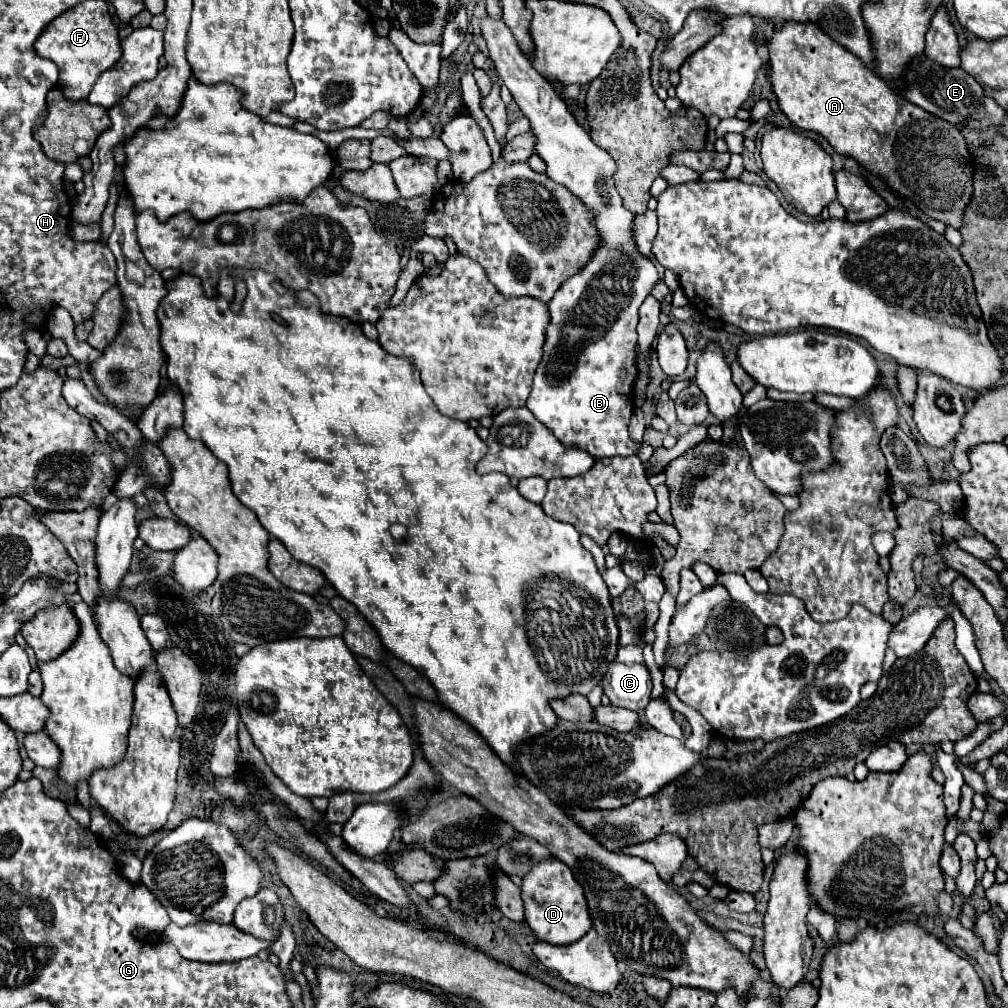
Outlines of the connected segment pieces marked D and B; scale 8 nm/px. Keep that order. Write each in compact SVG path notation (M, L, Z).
M552 858L550 862L542 862L542 866L534 866L534 870L530 870L530 874L524 876L522 900L526 924L532 928L540 942L568 946L570 942L578 942L582 934L586 934L592 928L590 908L582 886L576 882L572 870L556 858Z
M488 16L482 18L482 36L490 50L490 60L494 62L498 74L502 76L506 88L512 92L516 104L522 108L524 116L530 120L532 132L536 134L536 154L546 162L546 174L566 186L576 198L582 200L582 204L594 212L592 224L598 232L598 248L594 250L592 258L584 264L580 272L570 276L560 290L556 290L554 298L548 302L550 308L550 326L546 332L546 346L544 346L544 358L536 370L534 386L530 392L530 398L526 402L526 408L536 414L536 418L550 428L558 440L562 440L566 446L578 446L582 450L588 450L596 458L606 456L632 456L638 454L642 448L640 442L634 442L628 434L630 416L634 410L634 396L632 386L636 380L636 326L638 326L638 310L642 302L650 296L652 288L656 286L658 270L652 258L644 256L634 240L634 214L624 206L622 196L616 190L614 174L616 174L616 160L608 150L602 150L594 144L590 134L576 122L576 118L566 110L566 104L562 104L558 94L554 94L554 88L542 80L542 76L530 66L530 62L520 52L518 44L514 42L514 36L510 36L510 30L502 20L490 20Z

